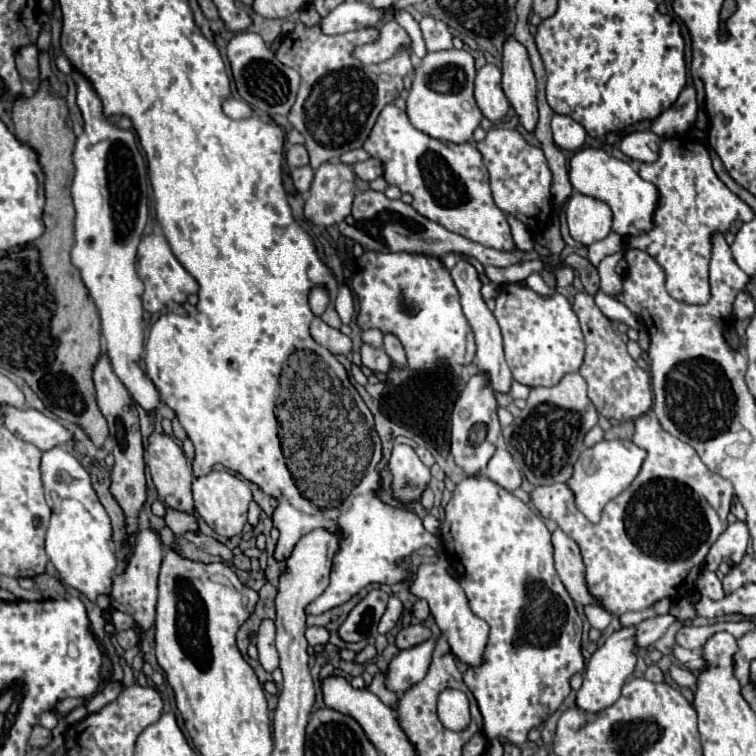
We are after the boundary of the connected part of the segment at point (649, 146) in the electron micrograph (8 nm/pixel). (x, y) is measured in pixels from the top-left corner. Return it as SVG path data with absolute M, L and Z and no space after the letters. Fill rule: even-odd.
M646 130L646 132L630 132L628 136L622 138L620 150L632 160L654 162L658 158L658 152L660 152L660 142L662 140L650 130Z

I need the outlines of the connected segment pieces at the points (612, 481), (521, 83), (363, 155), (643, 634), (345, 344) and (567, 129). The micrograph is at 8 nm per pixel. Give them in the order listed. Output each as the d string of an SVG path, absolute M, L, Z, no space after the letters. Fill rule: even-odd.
M602 440L596 446L586 448L580 454L578 462L574 464L574 474L568 480L568 486L576 496L578 510L590 522L596 524L600 520L600 512L606 506L606 502L610 502L620 492L624 492L632 484L632 480L638 476L644 456L646 452L640 446L632 444L632 440Z
M508 38L504 44L504 58L502 58L502 90L514 108L520 124L526 132L536 130L536 78L526 54L526 48Z
M358 148L358 150L350 150L350 152L344 152L340 156L340 160L344 164L354 164L354 162L360 162L360 160L366 160L368 158L368 152L364 148Z
M662 614L662 616L654 616L640 622L638 634L636 634L636 650L652 646L674 622L676 622L676 616L672 614Z
M316 318L316 328L310 328L310 334L320 346L328 348L332 354L348 354L352 350L350 338L344 336L340 330L324 324L320 318Z
M564 114L552 116L552 134L558 148L572 150L572 152L582 148L586 140L586 130L578 122L574 122L570 116L564 116Z

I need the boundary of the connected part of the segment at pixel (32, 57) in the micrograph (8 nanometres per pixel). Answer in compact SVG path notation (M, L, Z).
M36 46L22 48L16 56L16 66L18 66L18 72L24 80L28 80L28 82L38 80L40 68L38 68L38 50L36 50Z

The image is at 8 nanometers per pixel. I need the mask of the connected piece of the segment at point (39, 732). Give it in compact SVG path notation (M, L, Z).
M36 724L36 728L32 728L32 734L30 734L28 744L30 746L36 746L36 748L44 748L50 740L52 740L52 732L46 730L46 728L42 728L40 724Z

